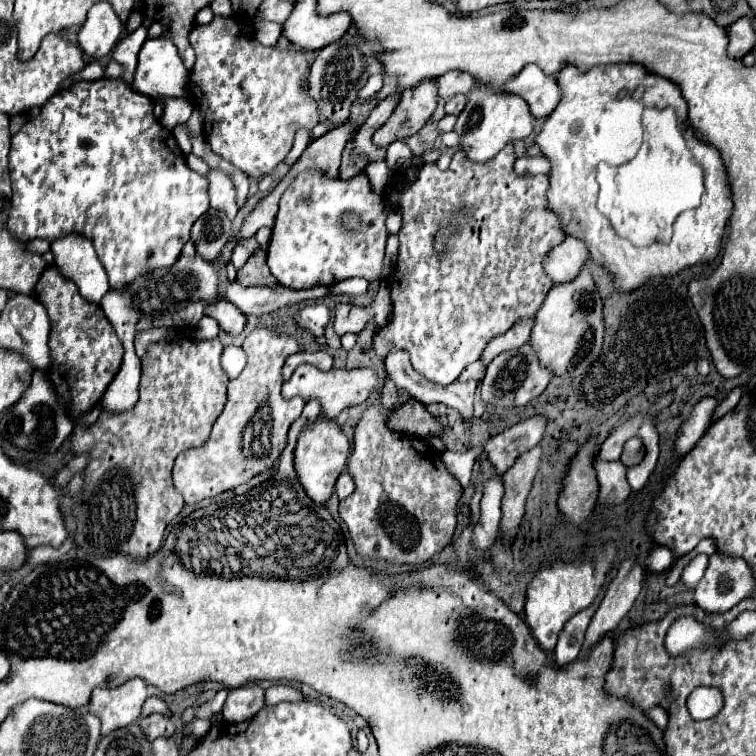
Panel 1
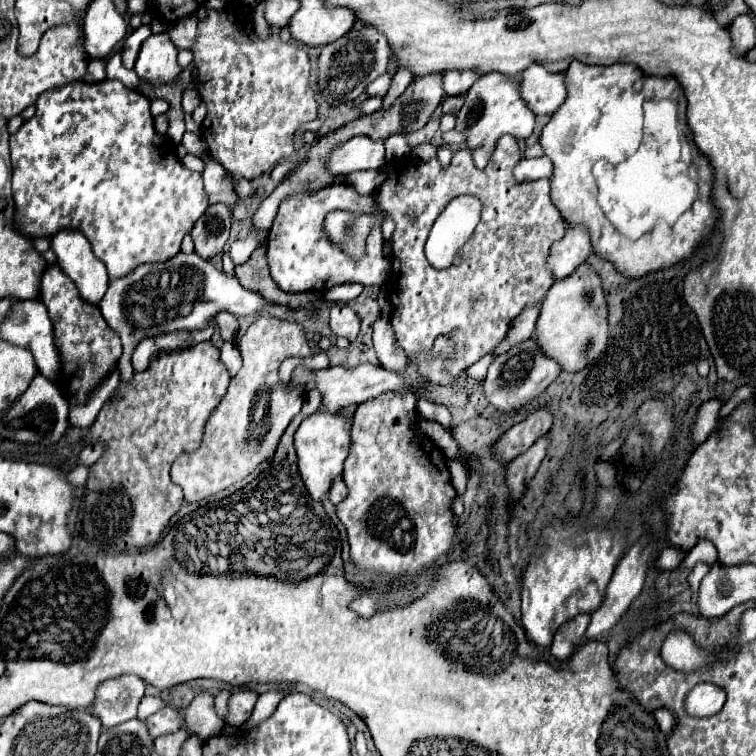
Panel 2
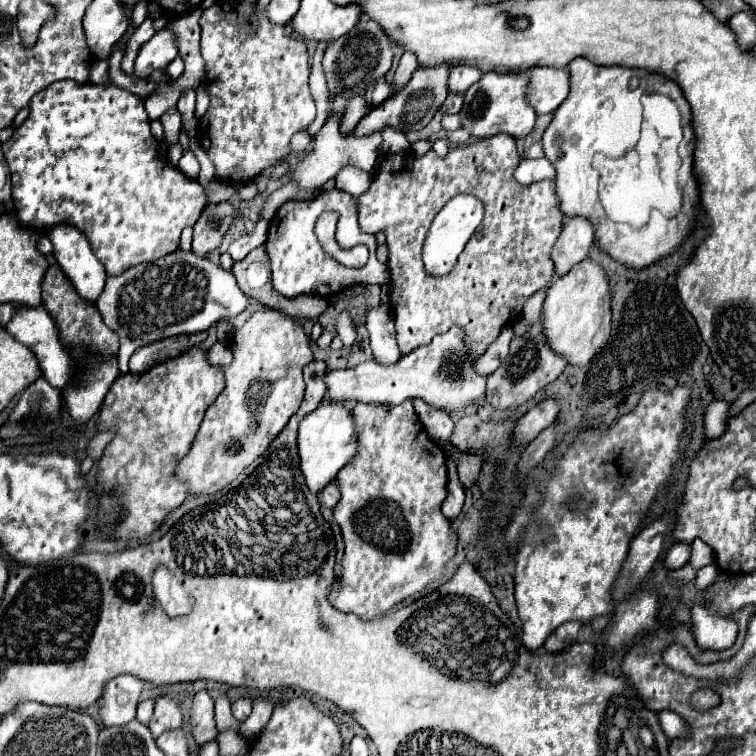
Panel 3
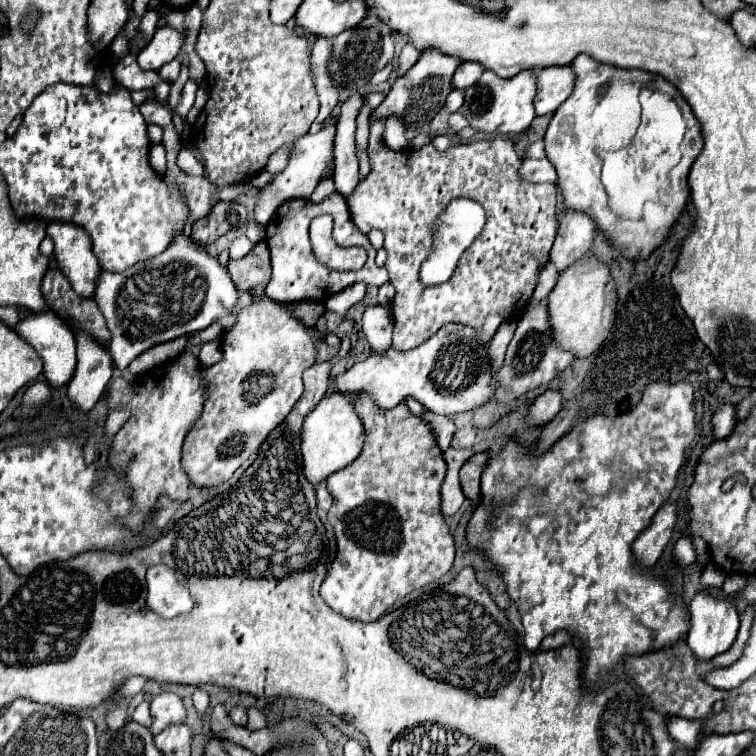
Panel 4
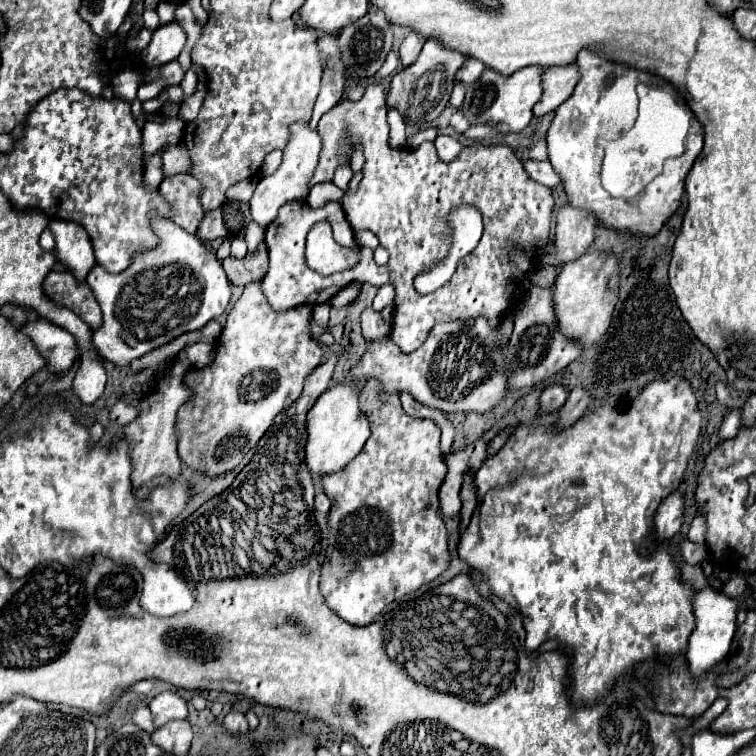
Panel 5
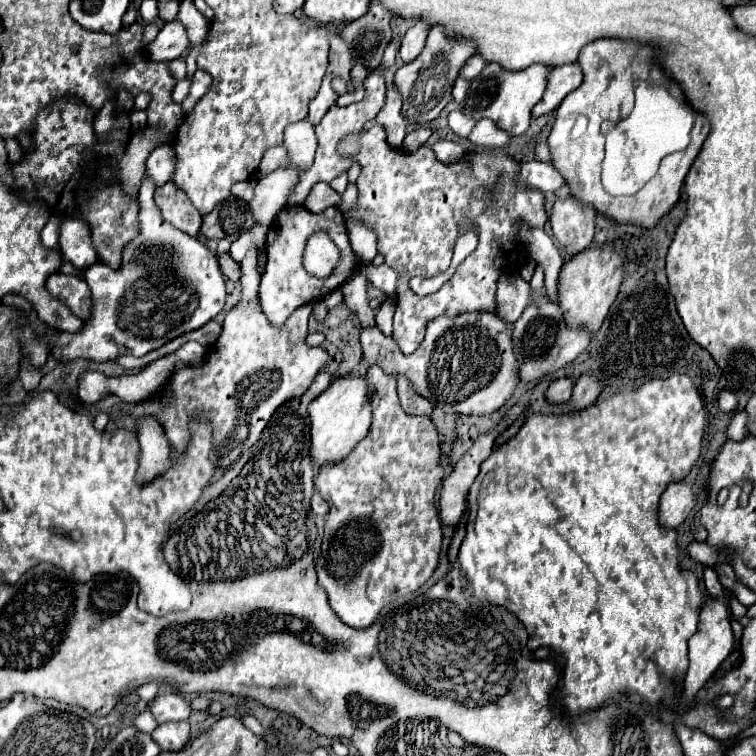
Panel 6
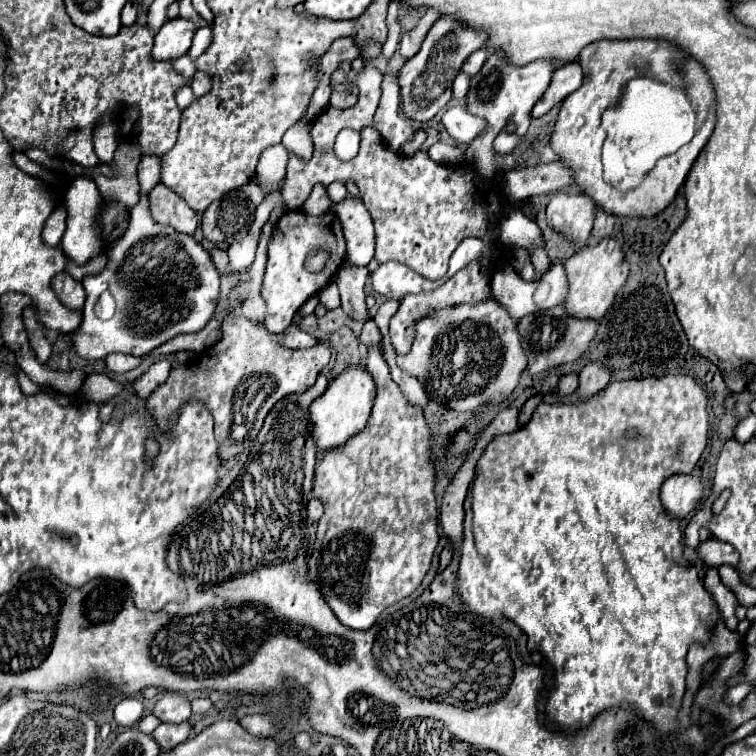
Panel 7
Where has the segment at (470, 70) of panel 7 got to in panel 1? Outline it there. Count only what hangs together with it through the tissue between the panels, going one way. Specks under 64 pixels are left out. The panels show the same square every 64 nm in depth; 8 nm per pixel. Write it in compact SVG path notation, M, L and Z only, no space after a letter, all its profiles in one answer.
M446 72L440 78L436 78L436 84L438 84L438 96L448 100L456 94L468 94L470 88L476 84L476 80L466 72Z

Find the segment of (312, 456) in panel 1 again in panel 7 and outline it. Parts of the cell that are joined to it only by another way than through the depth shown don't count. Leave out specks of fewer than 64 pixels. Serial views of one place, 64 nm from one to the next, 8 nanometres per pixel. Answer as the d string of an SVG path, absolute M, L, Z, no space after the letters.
M348 364L326 388L326 392L310 406L310 418L314 422L314 436L318 450L338 448L354 436L354 432L360 432L364 428L364 422L368 422L372 404L376 396L376 384L370 372L360 364Z

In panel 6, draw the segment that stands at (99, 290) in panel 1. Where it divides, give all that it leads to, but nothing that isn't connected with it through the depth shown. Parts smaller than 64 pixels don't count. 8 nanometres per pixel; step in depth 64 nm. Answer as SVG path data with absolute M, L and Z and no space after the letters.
M68 216L66 220L62 220L58 250L76 268L88 268L98 260L90 234L90 226L84 218Z

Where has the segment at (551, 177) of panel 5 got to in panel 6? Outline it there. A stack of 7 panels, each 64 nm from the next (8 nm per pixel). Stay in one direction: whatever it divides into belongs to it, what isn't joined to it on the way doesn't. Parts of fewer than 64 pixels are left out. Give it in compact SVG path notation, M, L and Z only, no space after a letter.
M526 162L520 166L516 182L524 188L530 190L540 190L540 192L556 192L560 186L566 184L562 174L552 166L552 162Z

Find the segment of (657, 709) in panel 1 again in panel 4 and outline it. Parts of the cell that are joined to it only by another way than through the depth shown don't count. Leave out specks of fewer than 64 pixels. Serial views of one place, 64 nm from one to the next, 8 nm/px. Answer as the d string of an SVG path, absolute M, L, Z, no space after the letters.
M672 718L668 724L668 732L680 746L684 746L688 752L692 752L696 748L696 740L702 732L702 726L704 726L704 720Z

